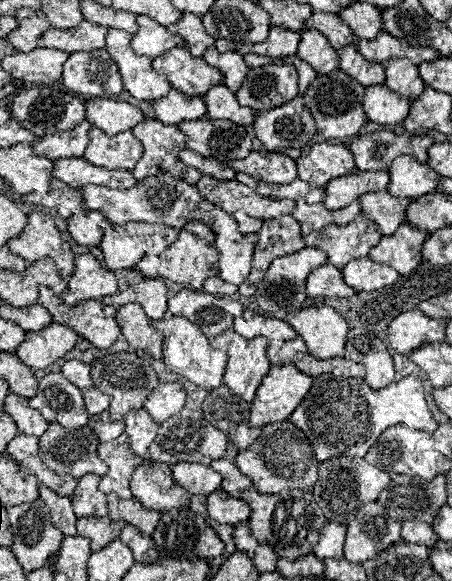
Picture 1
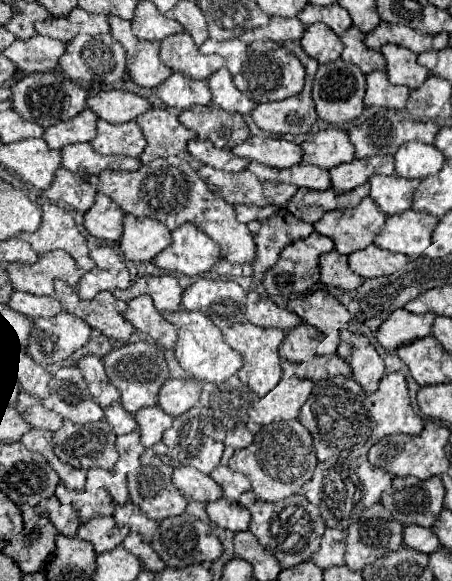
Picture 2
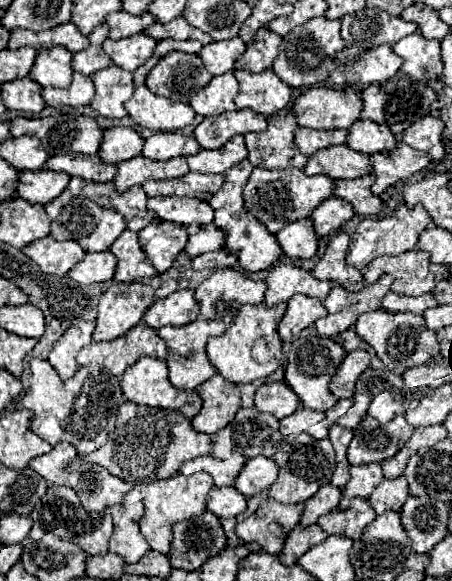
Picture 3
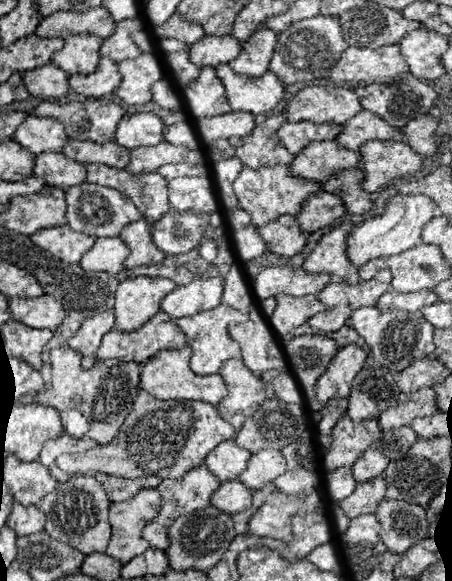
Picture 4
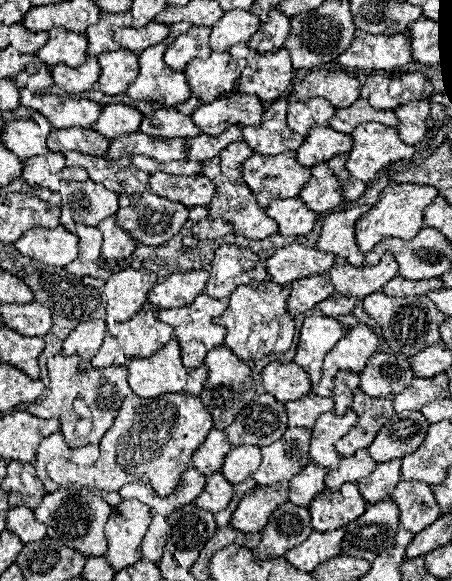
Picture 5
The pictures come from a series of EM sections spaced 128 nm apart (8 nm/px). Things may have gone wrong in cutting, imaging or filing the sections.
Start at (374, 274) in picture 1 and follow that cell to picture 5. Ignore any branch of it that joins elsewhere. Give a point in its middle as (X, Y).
(53, 247)

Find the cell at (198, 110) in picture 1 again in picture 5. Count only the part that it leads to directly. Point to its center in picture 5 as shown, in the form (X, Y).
(267, 75)

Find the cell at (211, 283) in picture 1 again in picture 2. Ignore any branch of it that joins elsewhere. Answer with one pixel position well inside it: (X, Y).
(223, 268)

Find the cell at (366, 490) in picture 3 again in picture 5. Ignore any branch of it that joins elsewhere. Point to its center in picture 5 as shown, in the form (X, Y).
(351, 469)

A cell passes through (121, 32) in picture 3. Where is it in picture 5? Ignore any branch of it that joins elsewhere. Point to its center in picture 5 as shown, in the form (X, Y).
(144, 8)

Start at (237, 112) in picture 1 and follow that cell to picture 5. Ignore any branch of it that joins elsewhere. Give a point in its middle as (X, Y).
(210, 78)

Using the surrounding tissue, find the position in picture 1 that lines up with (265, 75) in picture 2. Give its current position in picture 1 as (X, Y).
(264, 84)

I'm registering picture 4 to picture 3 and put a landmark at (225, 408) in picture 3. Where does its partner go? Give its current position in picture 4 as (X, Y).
(247, 401)

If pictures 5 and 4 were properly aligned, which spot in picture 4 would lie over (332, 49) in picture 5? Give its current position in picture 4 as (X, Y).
(324, 61)

